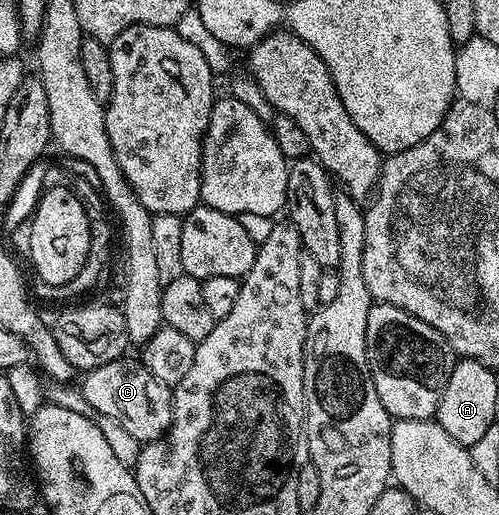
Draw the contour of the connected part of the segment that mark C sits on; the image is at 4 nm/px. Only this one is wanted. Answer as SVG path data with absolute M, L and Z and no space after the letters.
M129 359L112 360L98 368L88 369L82 375L85 377L79 383L79 390L94 412L115 418L131 438L139 442L156 442L173 425L173 388L159 382L159 378L155 378L140 359Z

